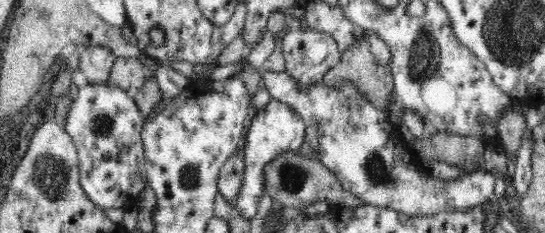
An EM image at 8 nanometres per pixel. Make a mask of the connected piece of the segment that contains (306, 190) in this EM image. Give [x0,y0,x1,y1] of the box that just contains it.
[264,151,363,210]

